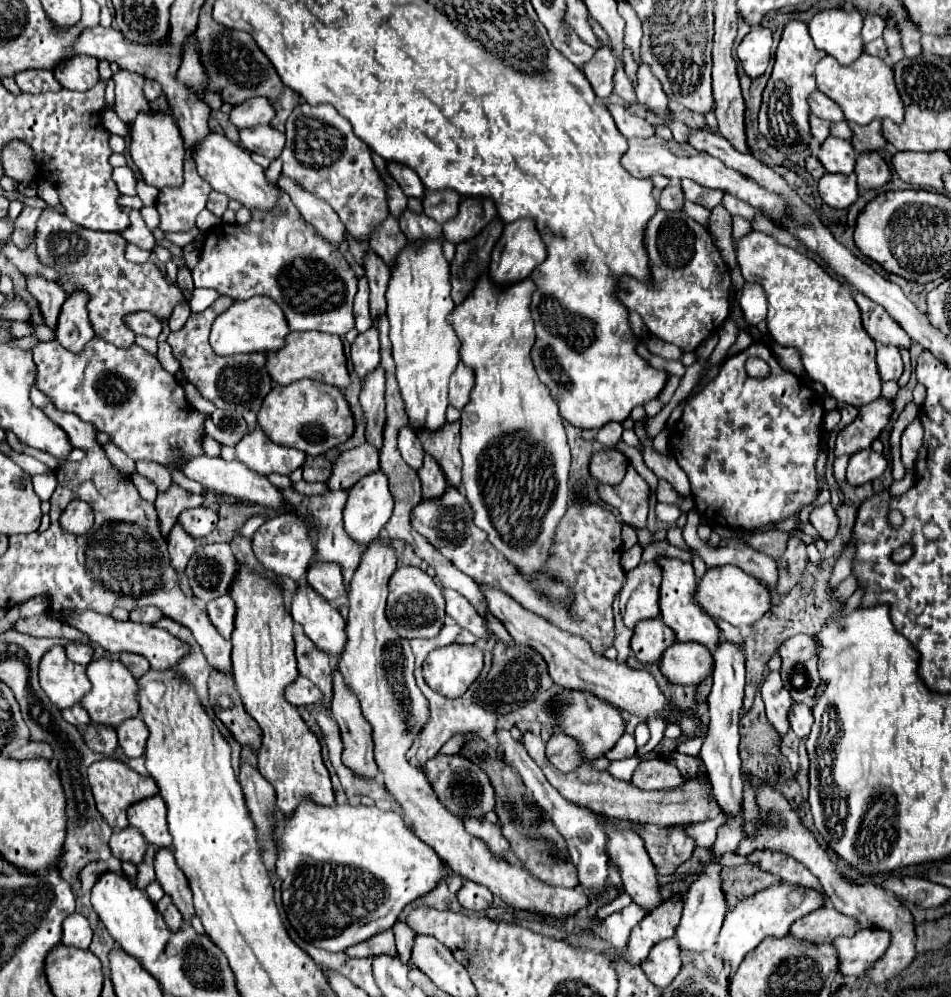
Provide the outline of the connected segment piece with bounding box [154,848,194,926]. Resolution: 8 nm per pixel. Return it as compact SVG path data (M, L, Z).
M160 848L156 858L154 858L154 868L156 868L156 878L162 886L162 890L172 898L174 906L178 906L184 926L190 926L190 920L194 916L194 906L192 906L192 894L190 886L186 882L186 876L174 862L174 854L168 848Z

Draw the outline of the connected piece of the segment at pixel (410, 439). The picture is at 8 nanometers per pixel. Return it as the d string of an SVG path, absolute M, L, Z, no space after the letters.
M404 426L400 430L398 436L398 448L402 452L402 458L406 460L408 466L412 466L414 470L418 470L424 462L424 450L422 450L422 442L418 442L418 436L414 430L410 430L410 426Z

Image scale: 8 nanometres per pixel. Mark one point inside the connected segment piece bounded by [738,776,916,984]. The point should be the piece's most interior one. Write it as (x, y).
(780, 829)

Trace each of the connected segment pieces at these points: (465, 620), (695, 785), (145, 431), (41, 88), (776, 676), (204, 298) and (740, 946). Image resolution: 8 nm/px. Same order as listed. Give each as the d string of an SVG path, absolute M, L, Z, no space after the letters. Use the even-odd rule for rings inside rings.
M442 588L444 600L446 600L446 614L450 618L454 618L462 628L470 630L474 636L490 640L490 630L484 624L484 618L474 610L474 606L470 606L470 602L460 596L456 590L450 588Z
M522 732L522 744L526 746L526 750L534 758L534 762L542 768L546 780L564 798L568 798L570 802L580 804L596 814L604 814L608 818L618 818L618 820L652 822L656 826L672 826L672 824L680 824L680 822L704 822L706 818L716 818L720 814L720 808L718 808L714 796L710 796L710 786L698 782L696 778L686 782L686 786L670 790L670 792L644 792L644 790L634 788L630 782L612 778L608 772L590 768L588 762L574 772L568 772L568 774L560 772L558 768L554 768L548 762L548 758L544 754L544 742L534 732Z
M94 336L94 338L84 346L84 350L78 352L78 354L68 352L68 350L62 348L56 340L54 340L54 342L40 342L40 344L32 350L32 354L34 354L34 362L36 362L36 366L38 366L38 372L36 372L36 388L38 388L40 392L44 392L44 394L52 400L52 404L54 404L58 410L72 412L72 414L80 416L82 420L92 422L100 432L110 434L110 436L112 436L112 442L114 442L116 446L120 446L120 448L122 448L132 460L142 460L142 458L146 458L146 460L152 460L152 462L158 462L158 464L168 466L168 464L174 462L174 452L172 452L172 448L178 448L178 452L180 452L182 456L198 456L198 454L202 454L200 438L204 436L204 418L206 418L206 416L200 414L198 410L194 410L194 408L186 402L186 398L184 398L184 390L182 390L182 386L176 382L176 378L174 378L172 374L168 374L168 372L158 364L156 356L152 356L150 352L146 352L142 346L132 344L130 348L118 348L118 346L110 344L110 342L106 342L106 340Z
M22 70L14 74L14 80L22 92L40 94L40 92L54 92L60 90L60 82L54 78L50 70Z
M768 672L762 688L760 688L762 700L766 704L766 716L768 720L774 724L774 728L778 730L780 736L784 736L790 728L788 722L788 710L792 706L792 698L788 694L788 690L782 684L780 672Z
M194 290L194 296L192 296L192 300L188 302L190 304L190 310L192 312L202 312L202 310L206 310L216 298L218 298L220 294L216 292L216 290Z
M776 882L776 884L768 886L768 888L752 894L752 896L748 896L748 898L744 898L744 900L740 900L740 902L734 906L734 910L730 910L730 912L726 914L724 926L722 926L720 936L718 936L718 942L716 942L716 956L722 958L722 960L728 960L730 964L740 964L742 958L744 958L750 950L754 950L754 946L758 946L766 936L776 936L776 938L786 936L788 930L790 930L790 926L792 926L798 918L802 918L802 916L806 916L806 914L822 908L824 904L826 904L824 896L822 896L820 892L816 892L816 890L810 890L810 888L804 888L804 886L798 886L798 884L790 884L790 882Z

